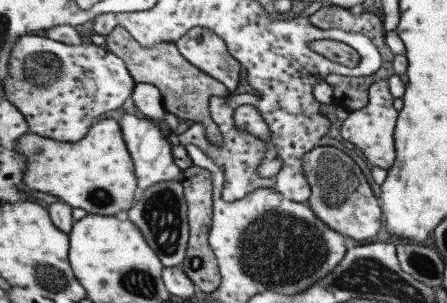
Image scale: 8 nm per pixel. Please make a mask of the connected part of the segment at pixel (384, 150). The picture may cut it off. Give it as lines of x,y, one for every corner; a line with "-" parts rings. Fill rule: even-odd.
386,79
375,82
370,88
370,104
358,111
349,111
341,126
341,136
356,147
371,166
390,170
397,161
396,129
399,113
394,108
394,96

